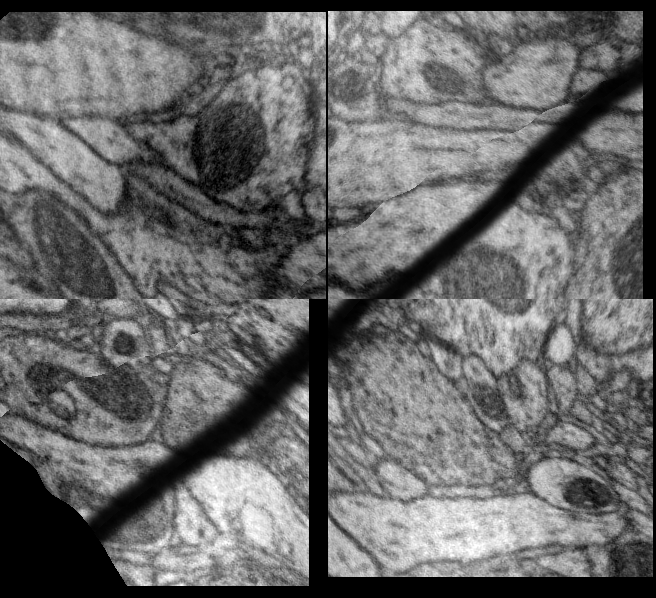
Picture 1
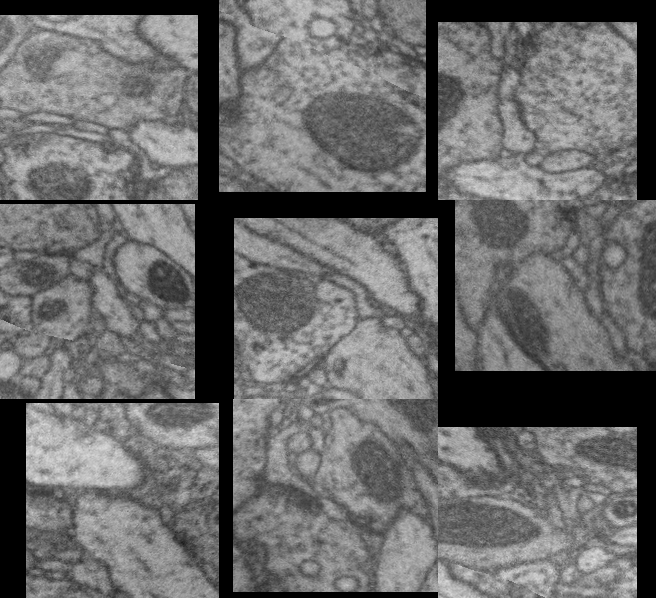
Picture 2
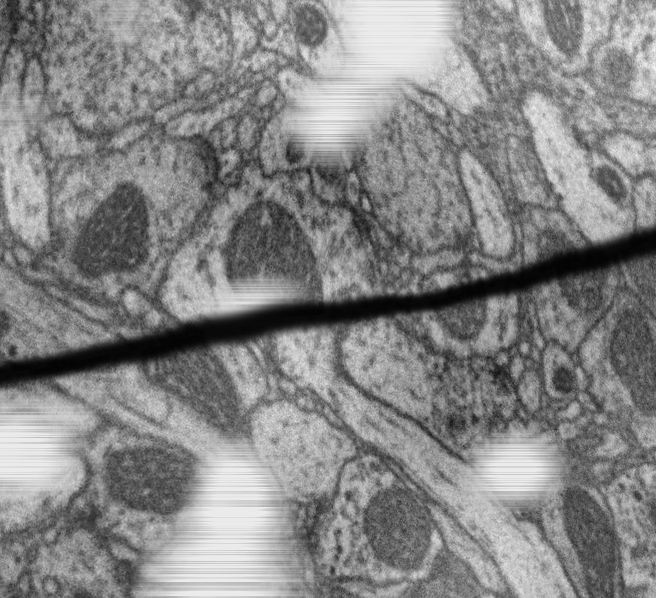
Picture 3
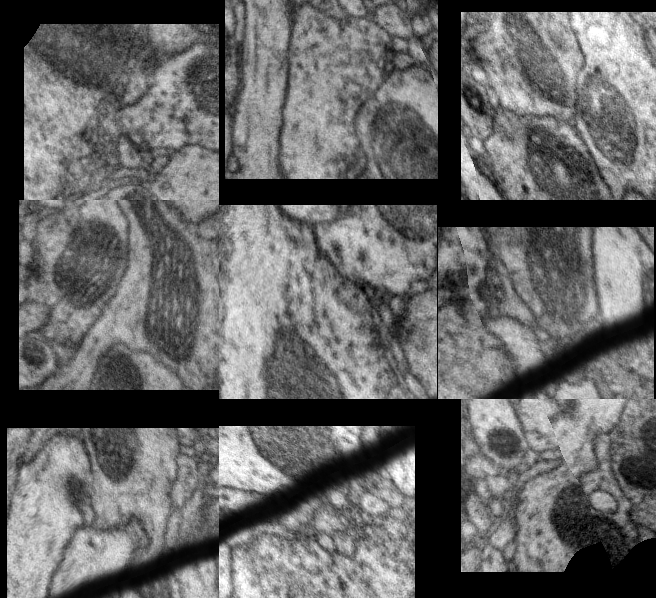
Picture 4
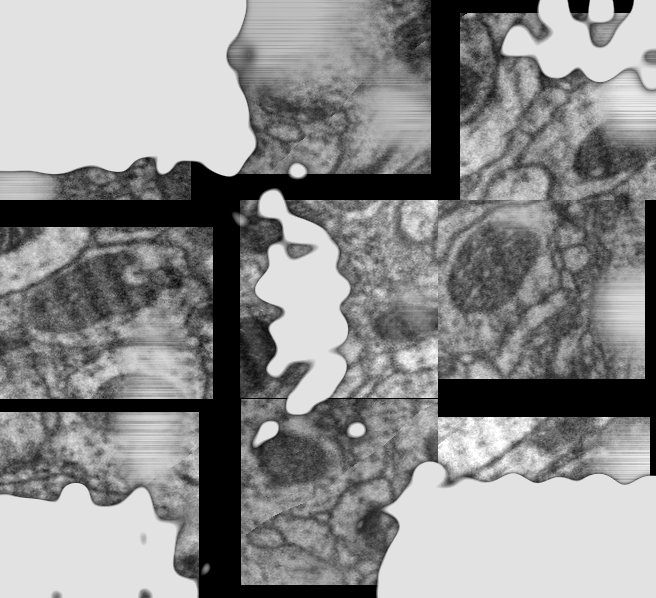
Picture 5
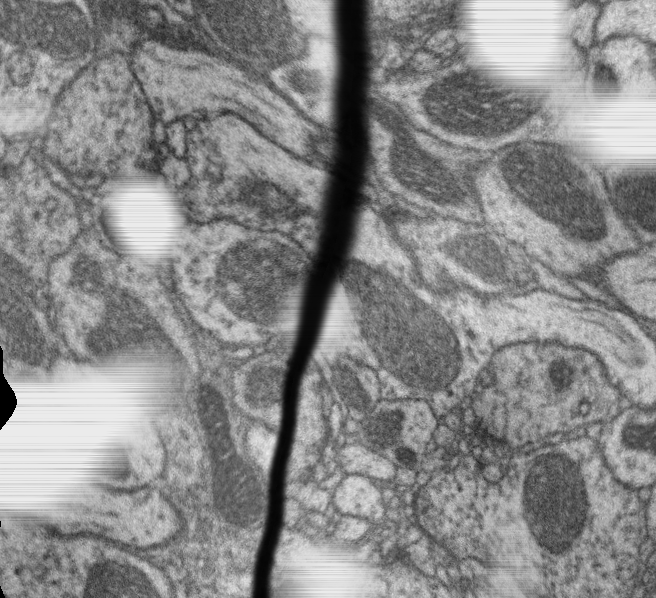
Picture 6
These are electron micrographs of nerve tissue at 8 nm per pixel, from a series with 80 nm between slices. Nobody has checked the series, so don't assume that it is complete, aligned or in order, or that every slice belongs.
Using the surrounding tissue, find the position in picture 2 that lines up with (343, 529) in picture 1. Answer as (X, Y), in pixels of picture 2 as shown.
(95, 490)

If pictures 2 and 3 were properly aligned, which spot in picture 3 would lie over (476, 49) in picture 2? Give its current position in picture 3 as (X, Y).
(170, 151)

